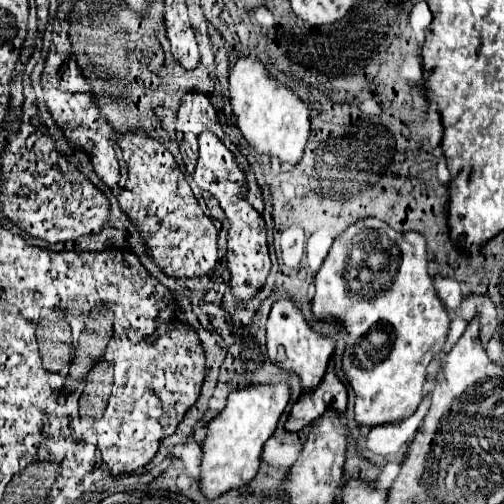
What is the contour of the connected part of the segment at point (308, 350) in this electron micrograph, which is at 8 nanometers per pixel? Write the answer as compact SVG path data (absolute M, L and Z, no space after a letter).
M281 299L273 305L273 309L269 313L269 321L267 321L267 355L269 355L269 361L273 365L281 367L283 371L295 373L301 379L303 391L313 391L321 383L333 349L335 349L335 343L331 339L319 335L317 331L313 331L307 325L301 309L293 301Z

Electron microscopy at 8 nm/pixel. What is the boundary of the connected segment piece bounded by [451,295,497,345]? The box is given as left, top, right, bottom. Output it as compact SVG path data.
M469 295L467 299L463 299L459 309L455 309L451 315L453 317L461 317L467 323L473 317L479 317L479 339L481 339L483 345L491 339L493 331L497 329L497 319L495 319L493 303L485 295Z

